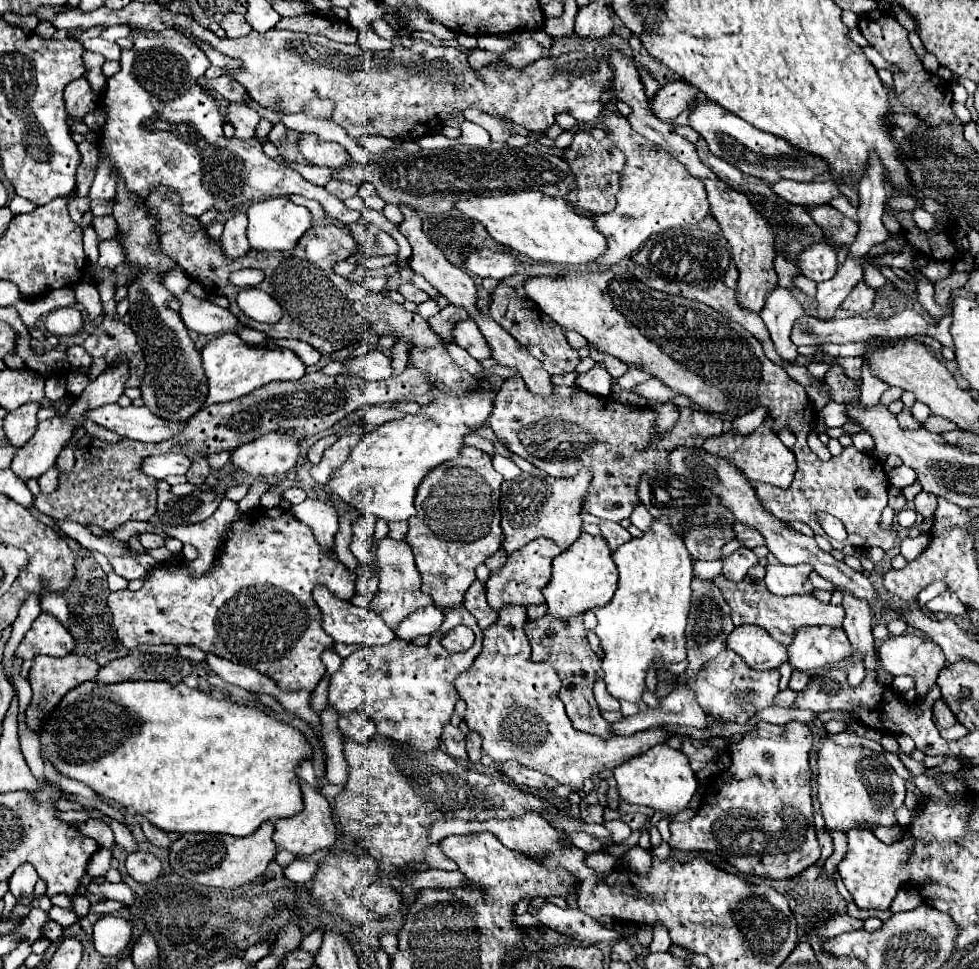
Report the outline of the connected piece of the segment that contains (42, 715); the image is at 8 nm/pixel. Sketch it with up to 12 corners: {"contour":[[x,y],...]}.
{"contour":[[35,657],[25,723],[39,733],[77,685],[95,679],[89,657]]}

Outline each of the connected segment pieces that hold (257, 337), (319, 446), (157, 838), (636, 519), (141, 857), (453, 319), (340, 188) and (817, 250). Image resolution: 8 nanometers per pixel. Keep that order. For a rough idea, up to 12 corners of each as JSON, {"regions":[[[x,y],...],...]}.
{"regions":[[[241,327],[241,335],[251,345],[265,345],[267,339],[263,333]],[[333,435],[315,441],[307,453],[311,463],[319,463],[325,449],[337,437]],[[149,821],[141,823],[155,847],[169,847],[177,833],[167,833]],[[645,505],[631,513],[631,523],[649,531],[653,525],[651,513]],[[131,853],[127,873],[149,883],[161,873],[161,861],[151,853]],[[447,305],[429,319],[429,327],[453,343],[453,327],[469,315],[465,309]],[[331,181],[328,192],[341,200],[357,195],[358,186]],[[835,247],[801,253],[799,271],[817,283],[837,271]]]}

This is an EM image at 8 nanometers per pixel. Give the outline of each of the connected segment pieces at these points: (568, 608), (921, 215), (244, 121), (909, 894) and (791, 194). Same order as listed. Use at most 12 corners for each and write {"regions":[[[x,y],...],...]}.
{"regions":[[[581,533],[553,559],[549,613],[611,601],[617,567],[601,535]],[[923,209],[913,211],[917,227],[929,229],[933,225],[933,215]],[[231,103],[227,119],[237,139],[253,139],[261,115]],[[903,885],[891,913],[909,911],[923,903],[913,885]],[[833,179],[779,181],[771,189],[785,201],[817,207],[839,197]]]}

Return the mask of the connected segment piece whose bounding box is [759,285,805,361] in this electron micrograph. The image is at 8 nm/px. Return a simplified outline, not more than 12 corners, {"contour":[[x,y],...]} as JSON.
{"contour":[[779,285],[759,313],[777,353],[795,361],[789,339],[805,311],[793,293]]}

